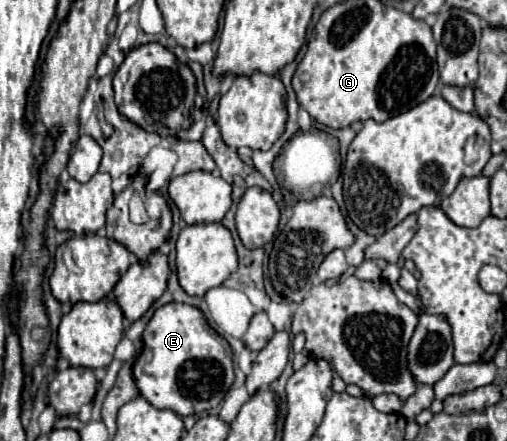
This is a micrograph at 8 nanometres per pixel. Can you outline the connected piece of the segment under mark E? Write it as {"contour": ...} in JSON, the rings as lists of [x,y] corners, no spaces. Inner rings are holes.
{"contour":[[[187,303],[159,307],[143,331],[143,349],[133,365],[141,395],[157,409],[195,415],[217,407],[233,385],[233,353],[229,343],[207,323],[205,315]]]}

